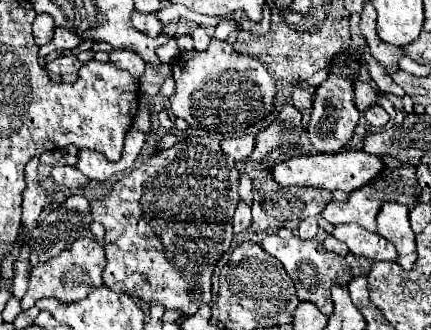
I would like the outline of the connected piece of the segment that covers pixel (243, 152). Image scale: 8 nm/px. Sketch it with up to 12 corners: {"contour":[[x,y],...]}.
{"contour":[[226,138],[222,150],[234,160],[244,160],[252,154],[256,138]]}

